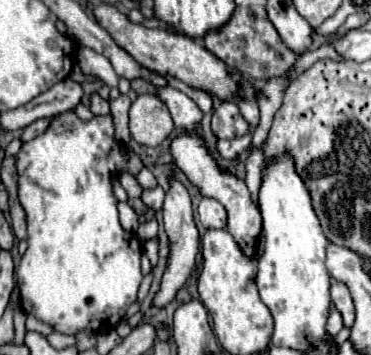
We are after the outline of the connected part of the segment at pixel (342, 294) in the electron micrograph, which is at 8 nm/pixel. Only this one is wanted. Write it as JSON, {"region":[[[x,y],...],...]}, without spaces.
{"region":[[[331,280],[331,302],[335,304],[335,308],[341,312],[343,316],[343,324],[347,328],[353,326],[355,320],[355,308],[353,308],[353,298],[349,294],[349,288],[339,282],[339,280]]]}

